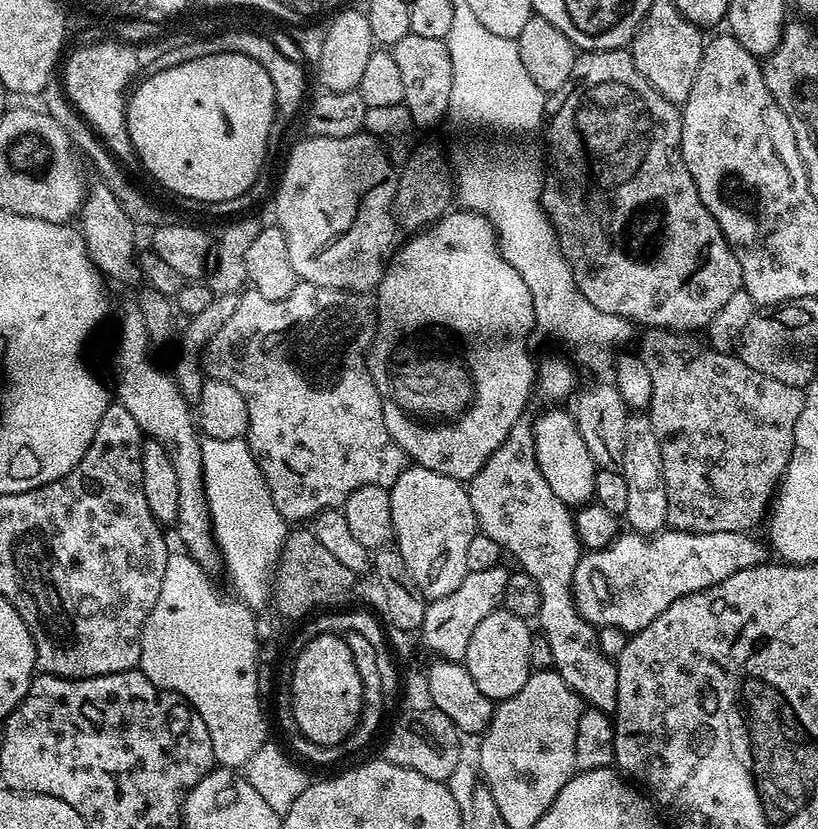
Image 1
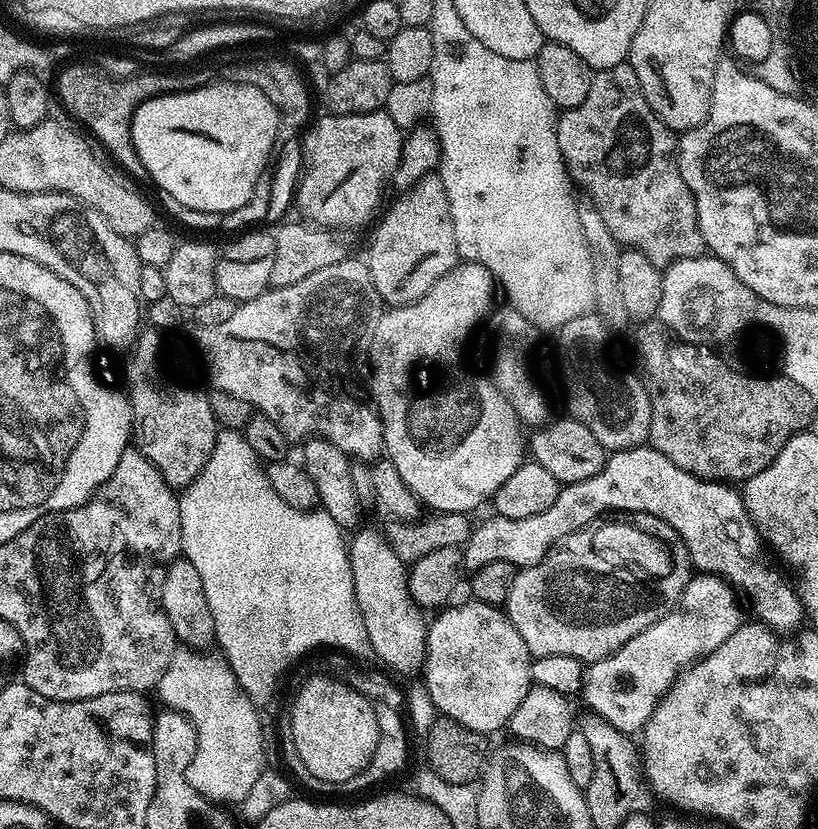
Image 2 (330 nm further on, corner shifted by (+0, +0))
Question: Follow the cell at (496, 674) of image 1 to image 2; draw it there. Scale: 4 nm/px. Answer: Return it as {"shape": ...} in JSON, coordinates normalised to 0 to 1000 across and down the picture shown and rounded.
{"shape":[[[573,723],[572,729],[557,729],[544,732],[538,744],[531,747],[523,755],[523,783],[518,790],[518,803],[516,807],[516,824],[523,831],[526,842],[529,844],[529,852],[539,865],[560,871],[565,876],[570,876],[581,883],[590,883],[600,885],[610,878],[615,879],[620,875],[621,869],[628,861],[628,856],[633,856],[633,847],[638,847],[638,842],[643,842],[647,830],[652,829],[650,814],[648,813],[648,803],[652,793],[648,790],[643,774],[638,774],[638,765],[633,765],[633,760],[628,760],[628,755],[623,752],[620,742],[605,729],[590,729],[583,724]]]}

